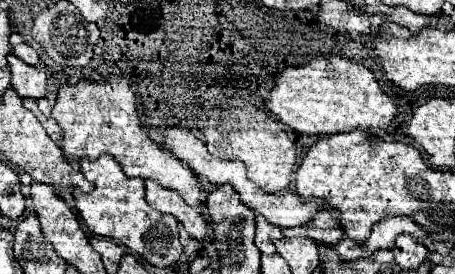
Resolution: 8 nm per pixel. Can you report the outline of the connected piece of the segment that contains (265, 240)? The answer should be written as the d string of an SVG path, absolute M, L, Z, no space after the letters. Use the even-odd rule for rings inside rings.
M256 216L256 246L260 248L262 254L276 252L274 238L284 238L284 232L274 224L268 224L268 220L264 220L264 216Z

